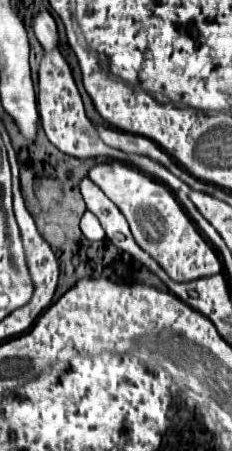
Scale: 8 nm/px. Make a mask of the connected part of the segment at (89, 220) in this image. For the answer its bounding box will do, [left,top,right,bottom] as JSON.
[81,211,105,241]

